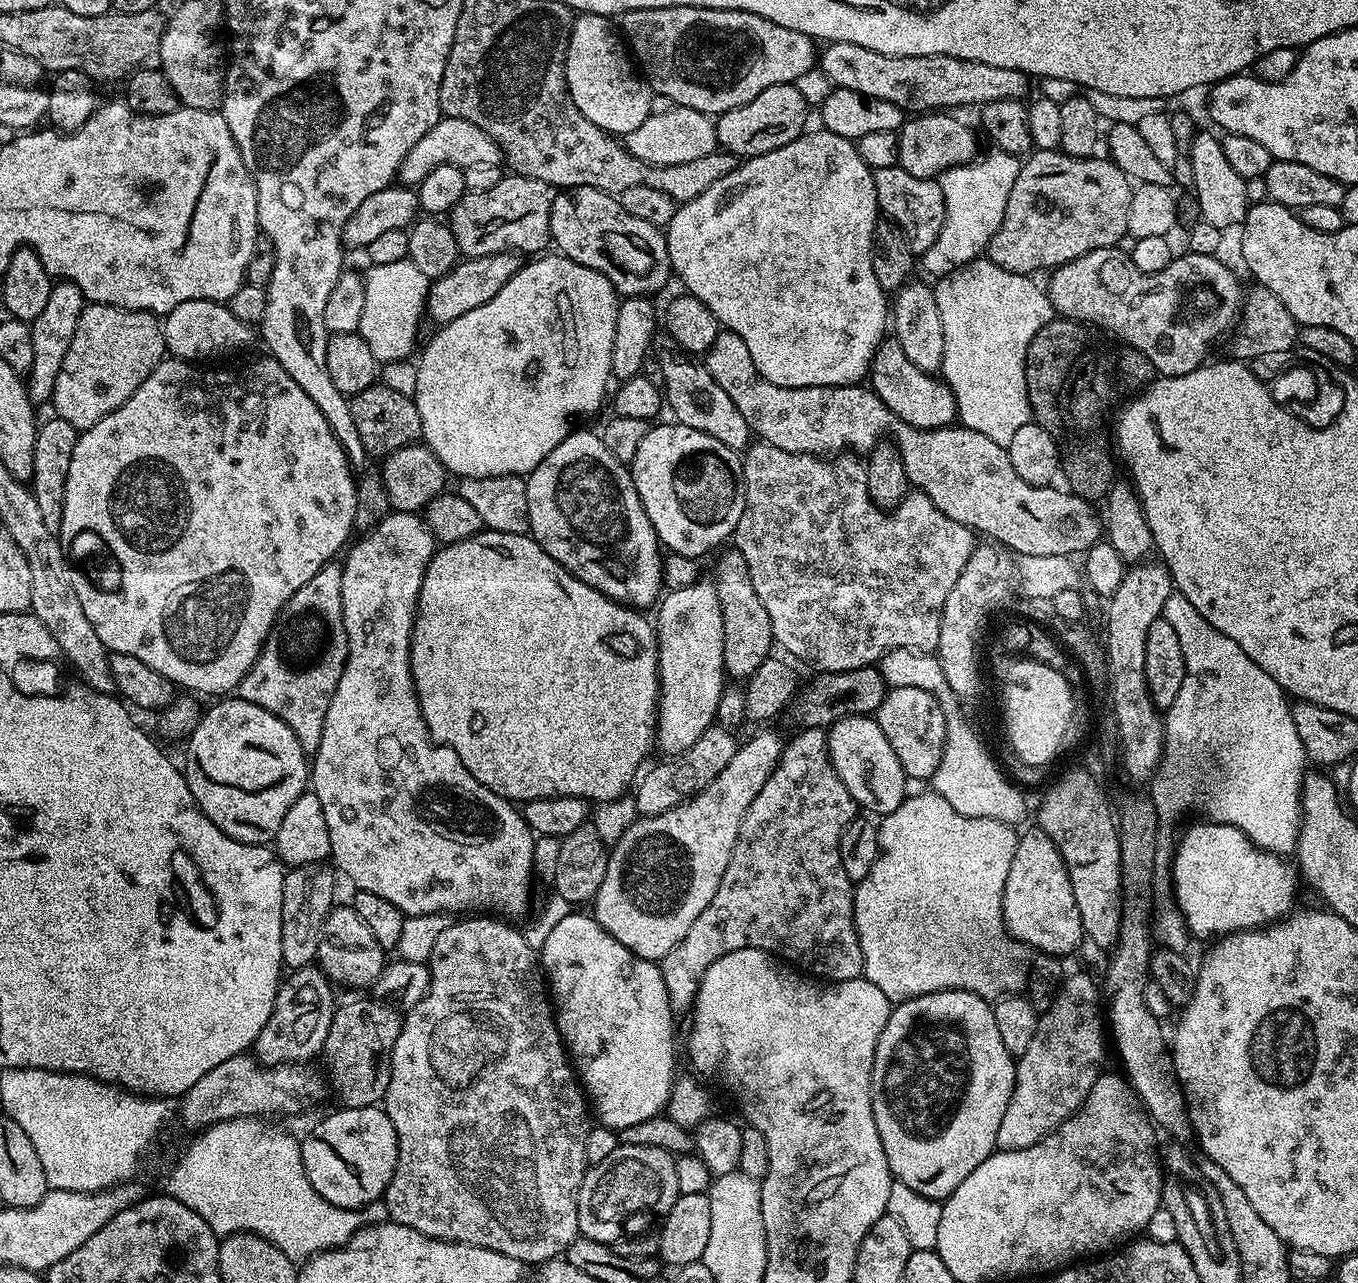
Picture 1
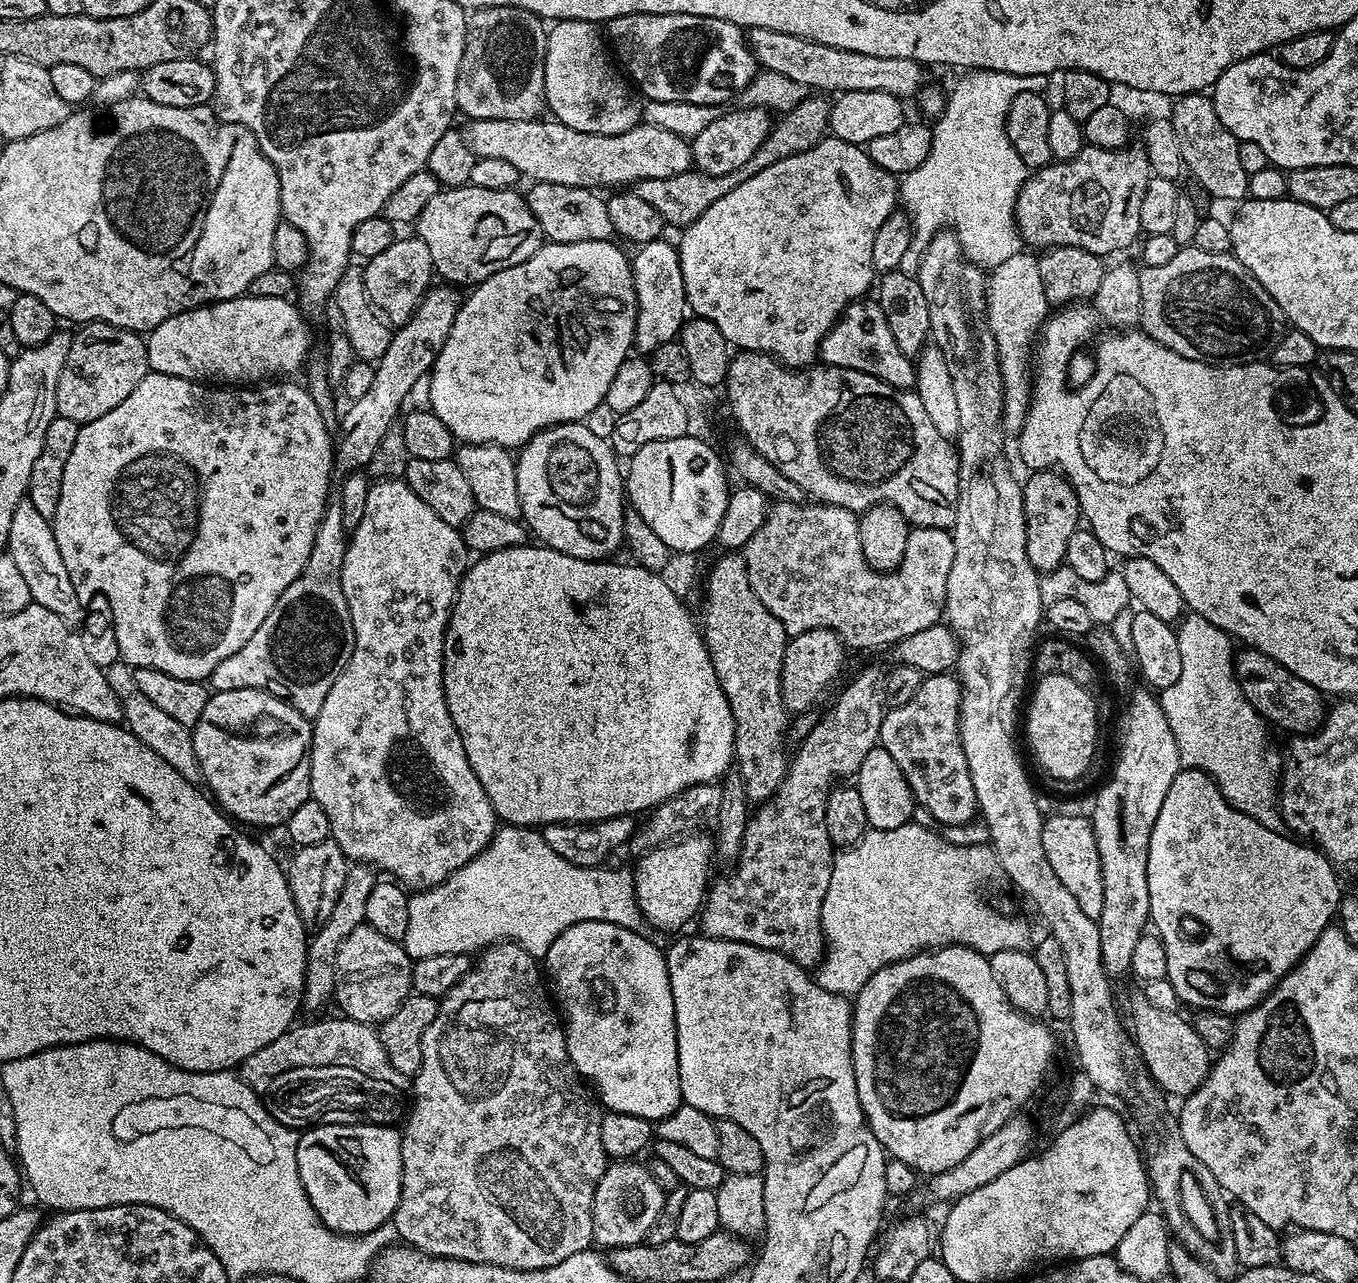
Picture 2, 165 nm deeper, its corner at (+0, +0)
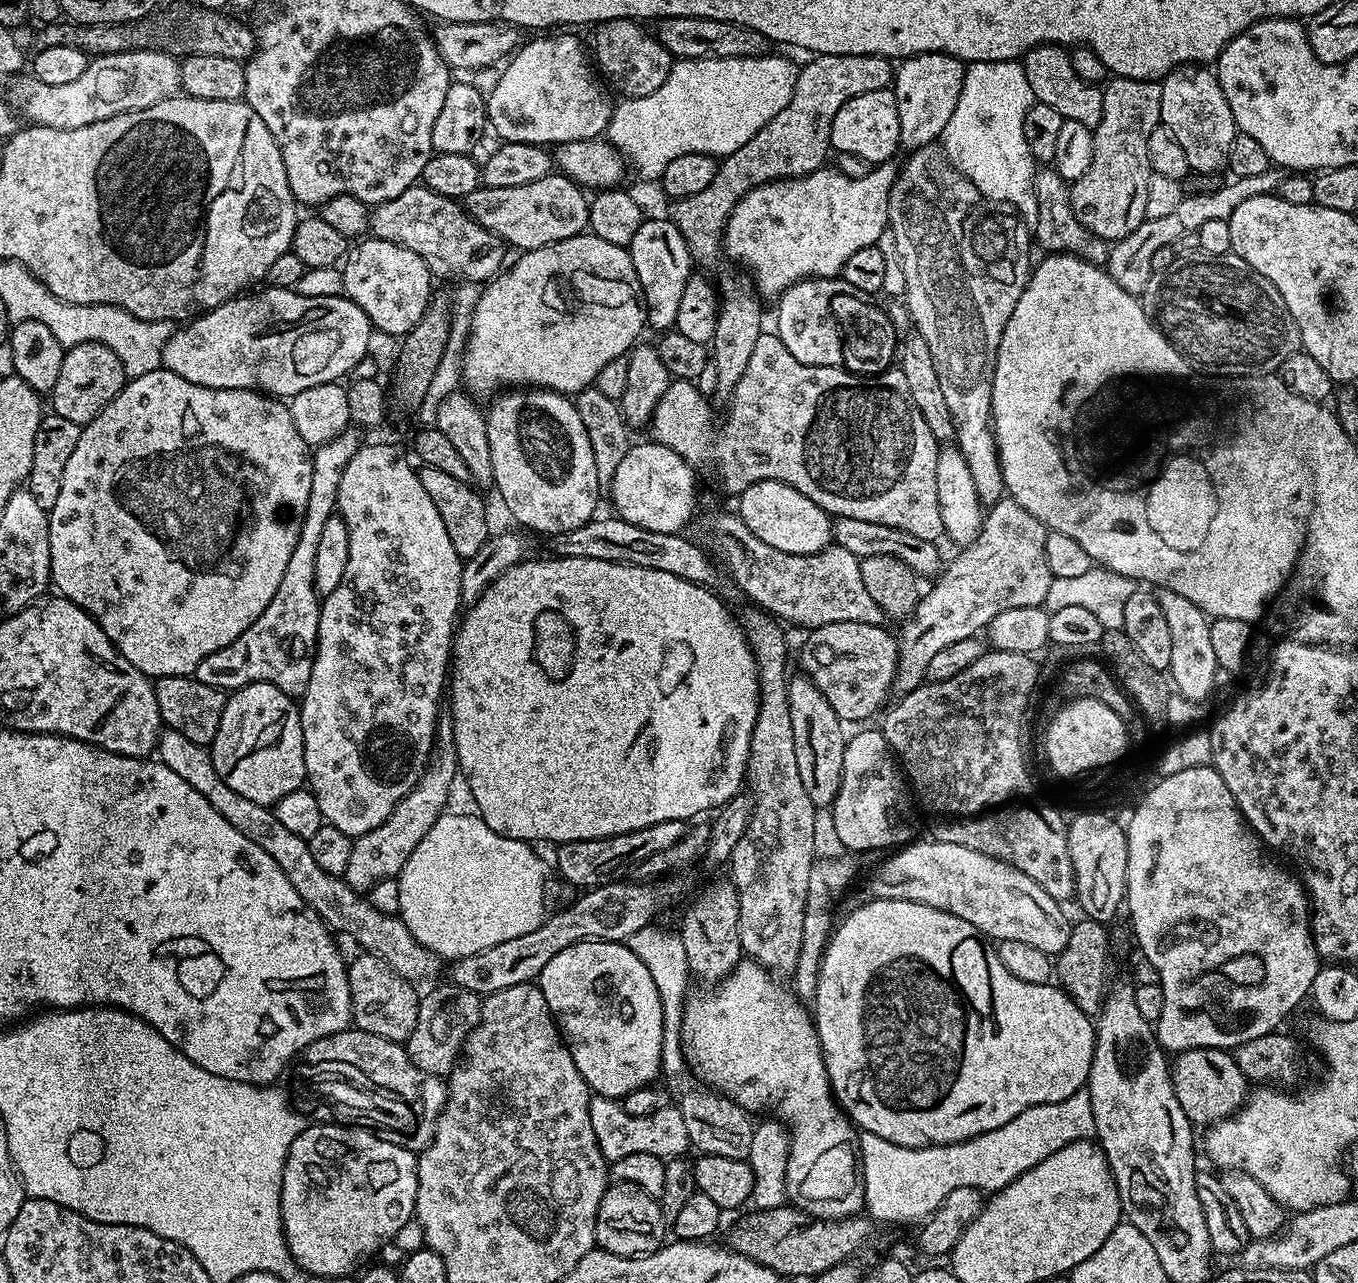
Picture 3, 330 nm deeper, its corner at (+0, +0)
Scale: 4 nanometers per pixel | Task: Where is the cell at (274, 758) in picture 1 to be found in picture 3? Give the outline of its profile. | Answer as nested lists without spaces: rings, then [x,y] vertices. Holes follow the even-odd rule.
[[[258,682],[237,688],[225,699],[222,710],[222,722],[218,722],[218,734],[214,734],[210,745],[214,770],[222,777],[222,782],[230,786],[242,798],[250,798],[250,802],[274,806],[286,794],[305,787],[304,775],[304,739],[302,738],[302,722],[297,701],[278,690],[278,686]]]

